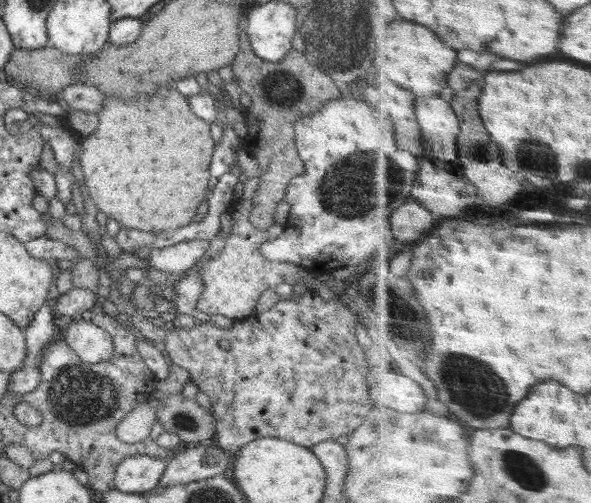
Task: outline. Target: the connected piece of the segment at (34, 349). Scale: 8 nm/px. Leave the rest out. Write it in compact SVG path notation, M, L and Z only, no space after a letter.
M48 303L38 310L31 324L24 330L27 343L27 356L23 361L24 366L39 367L36 365L42 353L42 347L46 343L53 342L55 339L54 331L62 332L63 324L57 319L55 312Z

